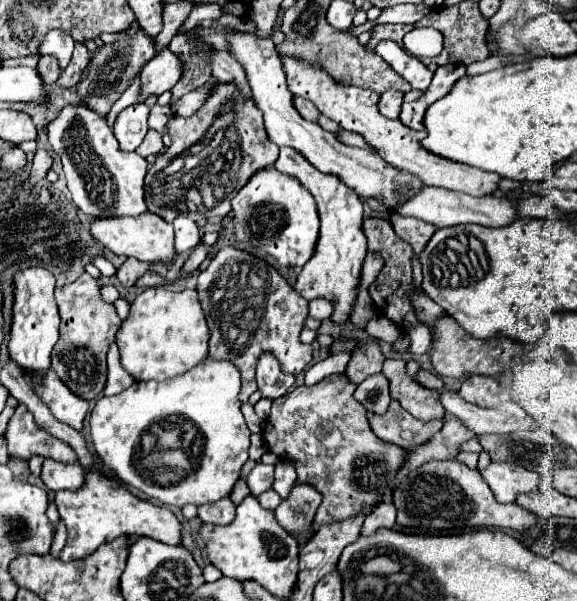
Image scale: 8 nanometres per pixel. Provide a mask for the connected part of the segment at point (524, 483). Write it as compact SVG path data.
M492 462L480 476L498 502L514 502L520 492L538 490L538 474L510 462Z

